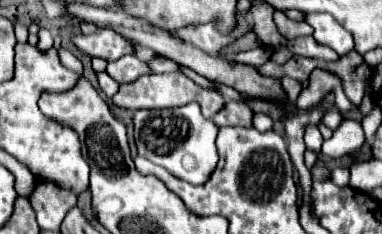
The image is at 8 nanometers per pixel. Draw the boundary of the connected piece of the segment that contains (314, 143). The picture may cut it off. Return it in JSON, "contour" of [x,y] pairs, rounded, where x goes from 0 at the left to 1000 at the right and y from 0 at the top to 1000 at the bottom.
{"contour":[[[801,538],[796,547],[796,607],[801,607],[801,632],[817,641],[817,650],[832,650],[838,624],[843,624],[843,573],[832,556],[832,538]]]}

